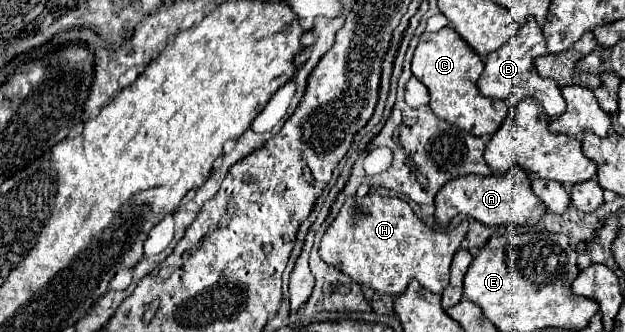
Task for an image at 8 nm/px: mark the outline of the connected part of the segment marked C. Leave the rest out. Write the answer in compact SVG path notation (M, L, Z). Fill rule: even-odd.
M445 26L439 32L425 32L419 38L419 46L415 48L411 62L413 76L417 76L431 94L431 110L441 120L459 126L461 130L473 136L491 136L499 130L503 120L509 114L509 106L503 100L485 98L477 90L477 78L481 76L483 62L481 56L475 54L467 42L451 28Z

